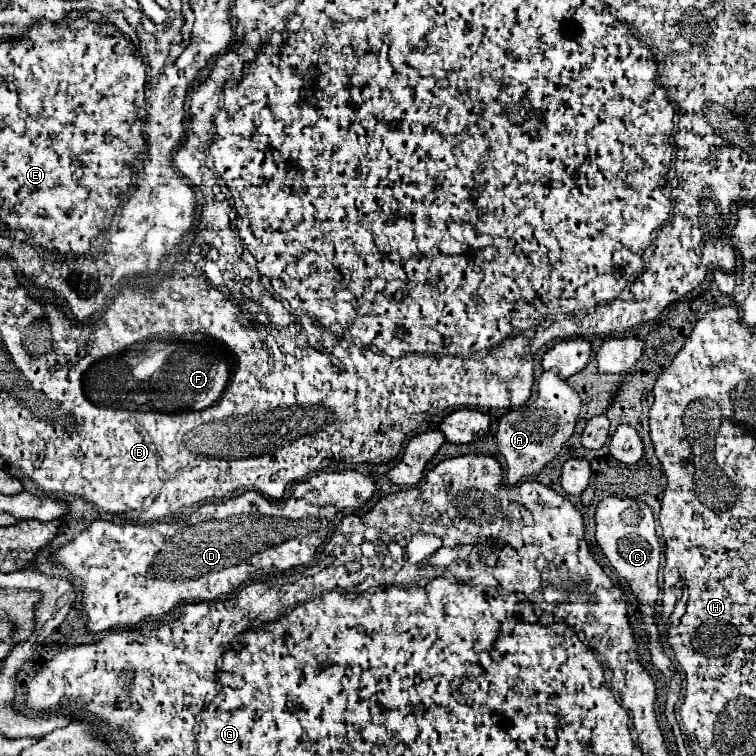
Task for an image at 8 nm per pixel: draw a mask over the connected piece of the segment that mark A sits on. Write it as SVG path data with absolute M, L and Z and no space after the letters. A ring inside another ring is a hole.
M547 370L539 376L537 392L531 400L533 400L531 406L521 406L519 410L511 410L509 414L505 414L495 434L497 448L507 460L509 486L519 484L529 476L541 472L543 466L559 454L561 446L569 440L569 436L575 430L577 414L581 408L581 400L575 394L575 390L567 386L567 382L561 380L553 370ZM541 428L543 428L543 434L541 434Z

